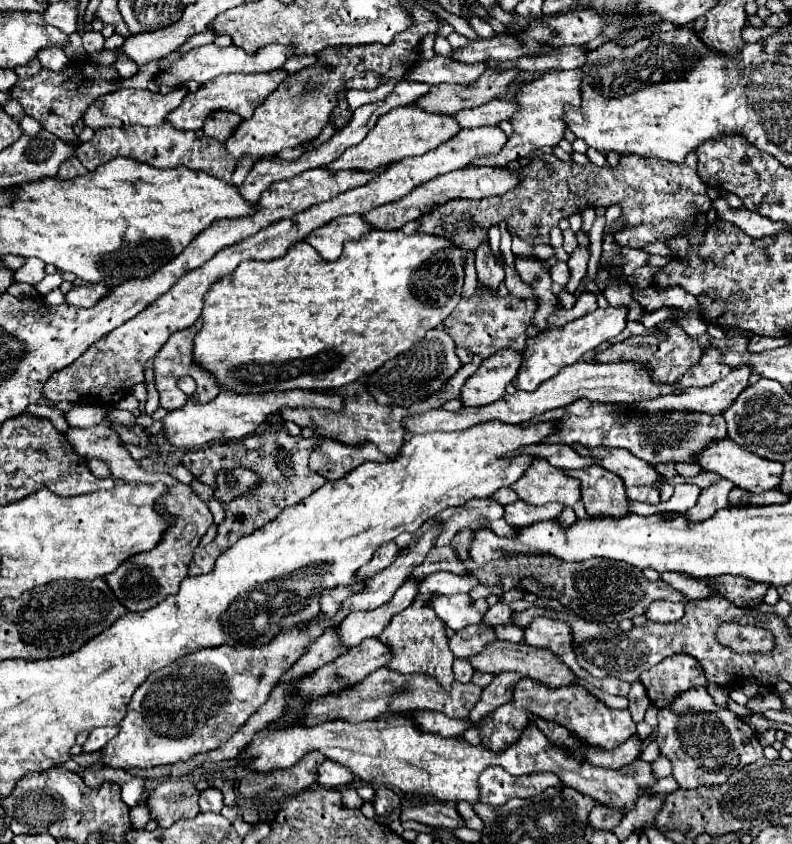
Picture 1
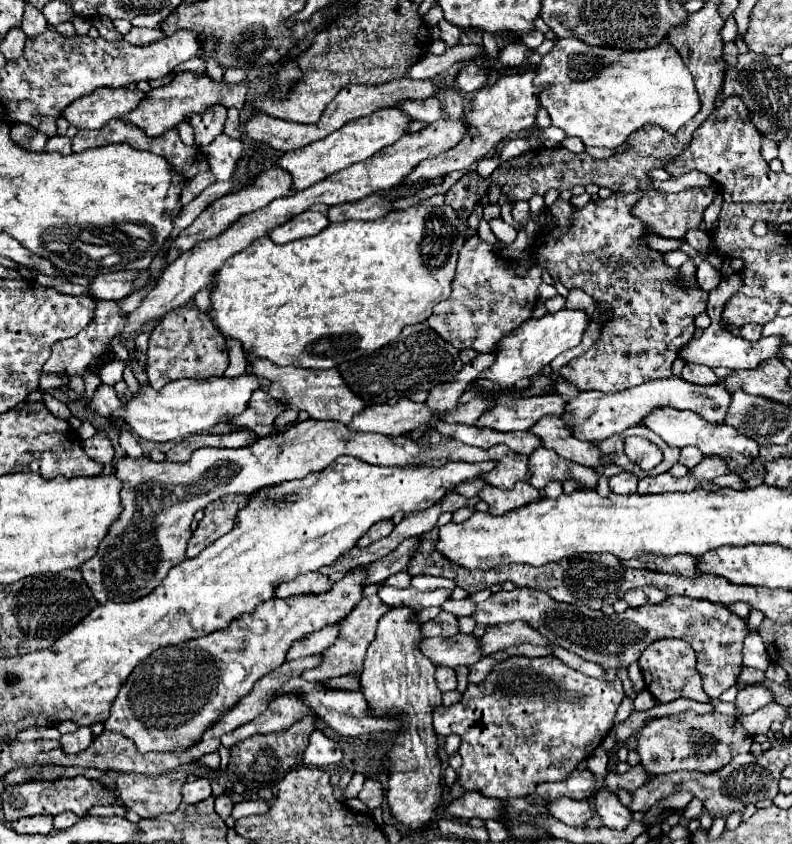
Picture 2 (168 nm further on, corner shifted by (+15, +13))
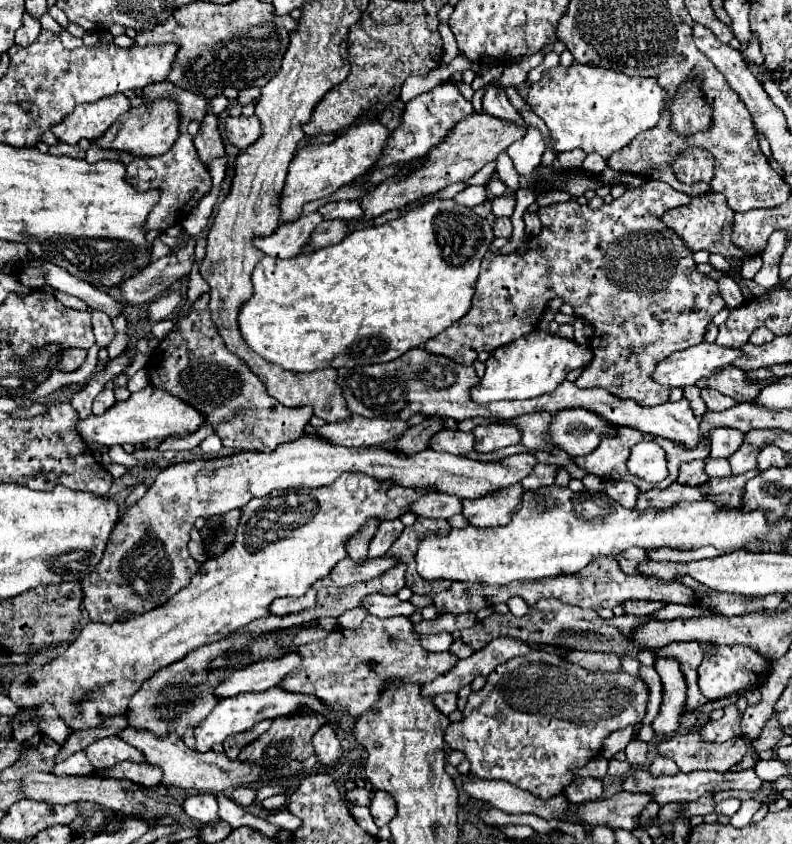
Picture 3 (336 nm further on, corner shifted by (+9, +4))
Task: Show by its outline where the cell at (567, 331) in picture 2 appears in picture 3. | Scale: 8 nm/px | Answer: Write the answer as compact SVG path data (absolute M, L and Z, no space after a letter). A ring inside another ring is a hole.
M534 330L506 346L500 346L486 360L486 372L480 382L470 390L470 398L476 404L488 404L494 400L528 400L540 394L556 390L566 374L574 368L584 368L592 362L592 350L578 346L572 340L556 334L544 334Z

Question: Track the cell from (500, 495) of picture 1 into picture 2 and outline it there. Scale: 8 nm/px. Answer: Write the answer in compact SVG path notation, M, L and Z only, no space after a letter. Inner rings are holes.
M472 479L472 481L466 481L464 485L458 485L456 487L456 491L460 493L460 495L464 495L464 497L476 497L484 487L490 487L486 481L482 481L482 479Z

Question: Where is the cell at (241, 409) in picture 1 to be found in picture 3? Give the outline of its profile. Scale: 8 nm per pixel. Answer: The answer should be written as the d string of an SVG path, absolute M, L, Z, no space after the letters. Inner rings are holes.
M146 386L144 390L132 394L124 402L116 402L110 410L106 410L100 416L90 414L84 420L76 422L76 432L86 444L100 444L100 446L114 446L114 444L134 444L136 448L142 446L146 440L158 438L184 438L200 428L204 422L202 414L198 414L192 406L186 406L180 398L174 398L172 394L166 394L164 390L158 390L154 386Z

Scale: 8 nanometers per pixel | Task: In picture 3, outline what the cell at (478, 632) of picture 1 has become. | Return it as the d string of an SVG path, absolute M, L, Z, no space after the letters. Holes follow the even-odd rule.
M428 634L420 638L420 644L428 652L446 652L452 644L452 634Z

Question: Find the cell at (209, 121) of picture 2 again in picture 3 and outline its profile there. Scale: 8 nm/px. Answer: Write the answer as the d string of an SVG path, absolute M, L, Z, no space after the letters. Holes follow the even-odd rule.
M216 114L204 116L200 130L194 136L194 146L204 164L210 164L214 158L224 156L224 144L220 138L220 132L218 132L218 116Z

